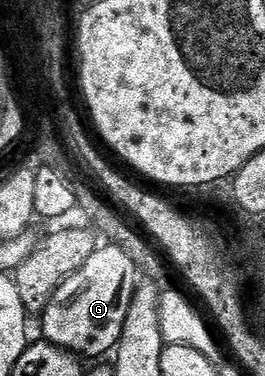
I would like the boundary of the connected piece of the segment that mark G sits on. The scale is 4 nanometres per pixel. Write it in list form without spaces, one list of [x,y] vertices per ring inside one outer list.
[[[109,242],[97,247],[84,265],[74,270],[58,290],[54,290],[54,298],[42,313],[43,339],[65,348],[67,352],[75,352],[81,358],[104,356],[107,352],[109,355],[120,340],[137,287],[138,271],[126,250]]]

